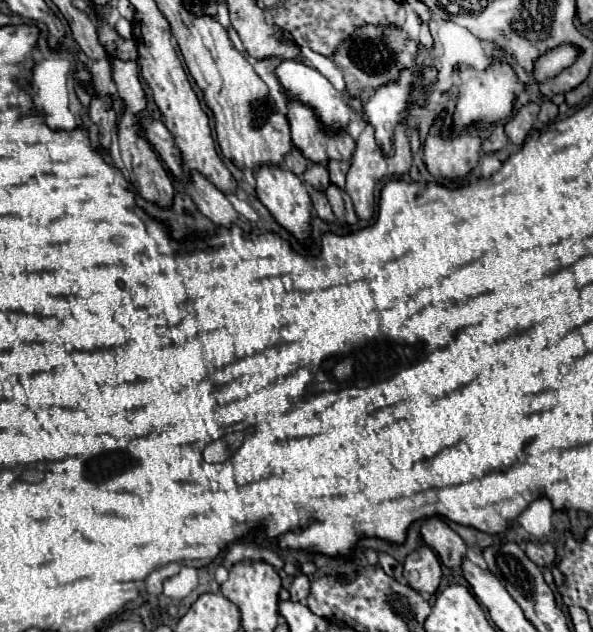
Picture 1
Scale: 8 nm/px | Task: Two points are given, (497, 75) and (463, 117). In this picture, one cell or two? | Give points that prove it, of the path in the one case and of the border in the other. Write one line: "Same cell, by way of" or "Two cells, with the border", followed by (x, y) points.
Same cell, by way of (500, 84)

